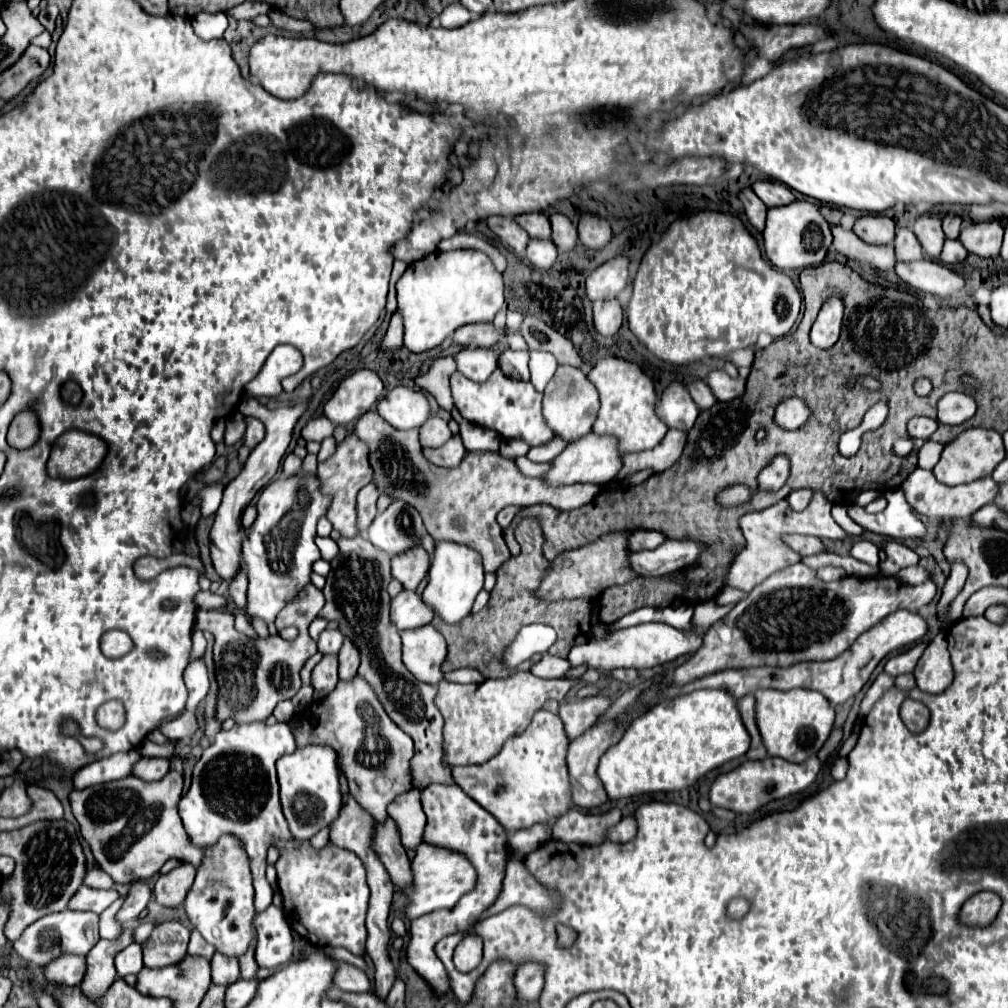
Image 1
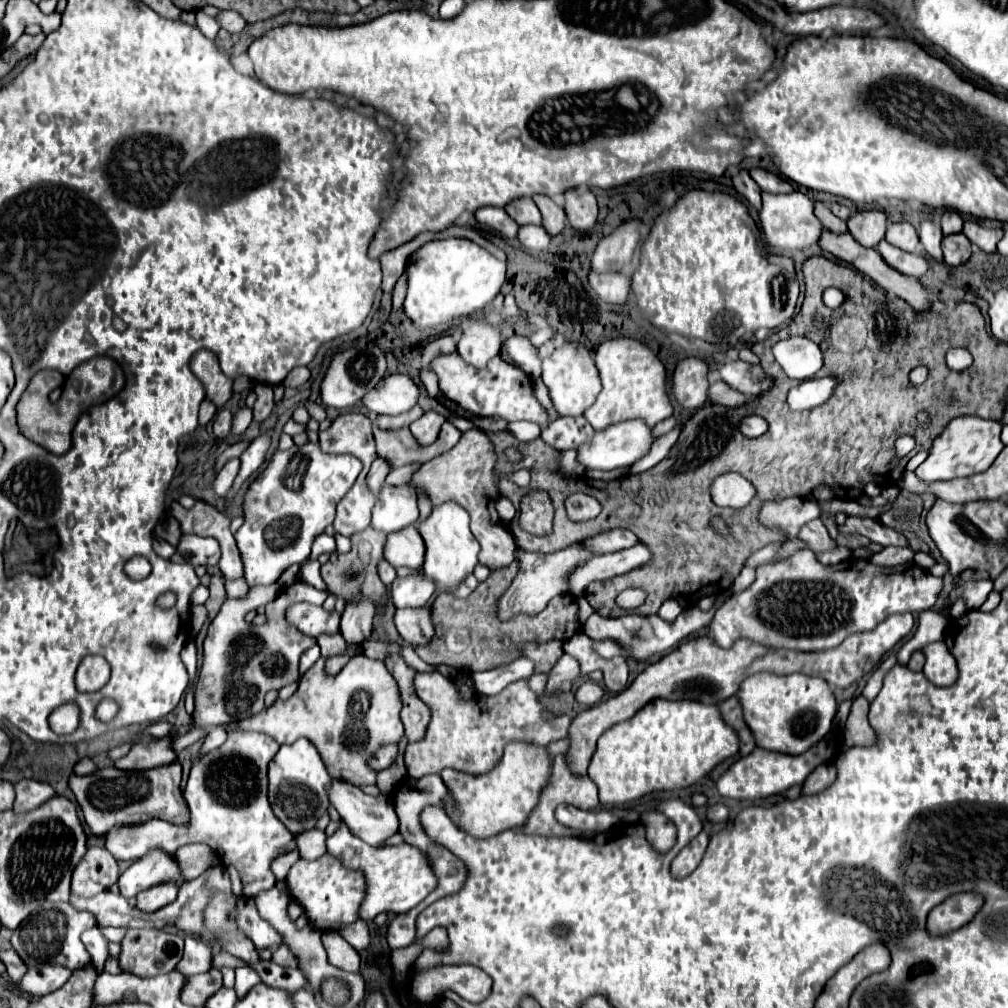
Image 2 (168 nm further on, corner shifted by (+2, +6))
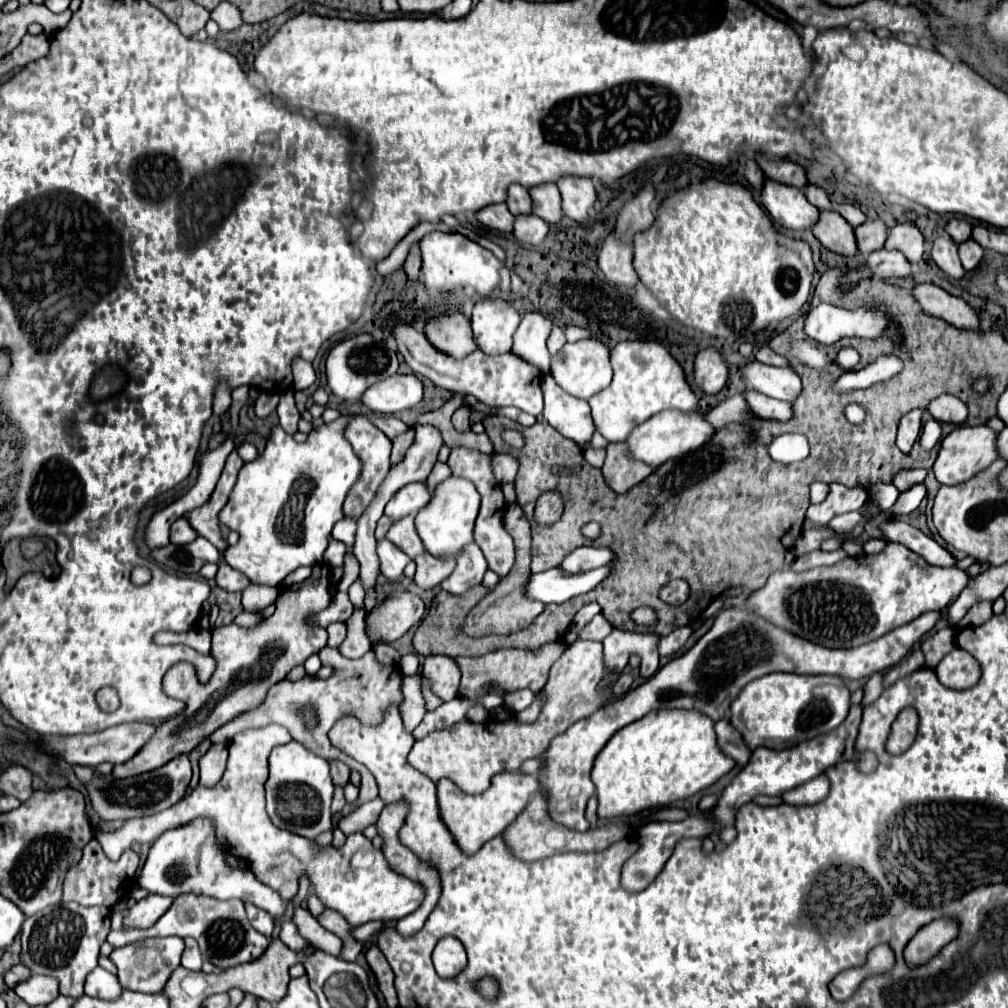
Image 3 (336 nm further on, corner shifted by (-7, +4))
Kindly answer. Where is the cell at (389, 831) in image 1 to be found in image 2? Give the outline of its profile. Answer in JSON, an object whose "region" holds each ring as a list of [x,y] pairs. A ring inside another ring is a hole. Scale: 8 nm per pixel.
{"region":[[[333,780],[331,782],[331,792],[329,792],[329,802],[337,808],[339,816],[345,820],[349,830],[357,838],[365,840],[371,846],[381,846],[399,828],[399,820],[397,820],[393,802],[387,796],[377,796],[377,798],[375,796],[367,796],[353,784],[347,784],[343,780]]]}

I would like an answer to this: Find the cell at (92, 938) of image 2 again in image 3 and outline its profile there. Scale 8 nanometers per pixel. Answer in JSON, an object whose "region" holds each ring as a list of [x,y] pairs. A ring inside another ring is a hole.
{"region":[[[104,968],[92,970],[88,974],[86,986],[84,986],[84,994],[104,998],[104,1000],[116,998],[116,994],[120,994],[120,990],[122,990],[122,986],[120,986],[118,978],[114,974],[110,974],[110,972],[106,972]]]}

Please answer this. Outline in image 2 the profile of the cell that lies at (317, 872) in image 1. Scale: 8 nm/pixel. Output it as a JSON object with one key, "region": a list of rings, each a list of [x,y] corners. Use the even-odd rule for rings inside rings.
{"region":[[[329,854],[317,858],[315,862],[309,862],[309,860],[295,862],[287,874],[287,886],[291,890],[293,900],[305,908],[309,922],[321,932],[335,930],[335,926],[351,924],[359,918],[357,910],[359,910],[359,904],[363,902],[365,878],[361,872],[351,872],[343,868],[343,864]]]}

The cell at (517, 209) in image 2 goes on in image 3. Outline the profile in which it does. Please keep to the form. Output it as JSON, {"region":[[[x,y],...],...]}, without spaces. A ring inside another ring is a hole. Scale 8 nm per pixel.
{"region":[[[510,186],[508,188],[508,210],[514,216],[532,214],[532,198],[524,186]]]}

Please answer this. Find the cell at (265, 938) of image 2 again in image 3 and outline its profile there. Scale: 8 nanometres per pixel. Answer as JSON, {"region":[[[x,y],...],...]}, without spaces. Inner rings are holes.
{"region":[[[246,904],[246,914],[248,914],[248,920],[250,924],[260,932],[264,934],[266,938],[272,936],[272,930],[274,930],[274,922],[272,922],[272,916],[260,908],[256,908],[254,904]]]}

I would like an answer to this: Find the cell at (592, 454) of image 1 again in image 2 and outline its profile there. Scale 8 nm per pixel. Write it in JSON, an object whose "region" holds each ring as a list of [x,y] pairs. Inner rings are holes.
{"region":[[[627,420],[609,426],[605,432],[597,432],[591,442],[579,446],[579,462],[585,468],[593,470],[615,470],[615,468],[629,468],[637,460],[641,460],[651,444],[655,442],[655,436],[651,436],[651,426],[645,424],[643,420]]]}

